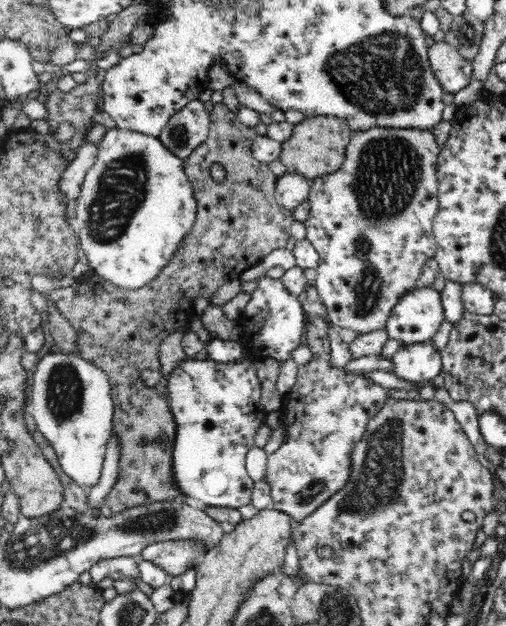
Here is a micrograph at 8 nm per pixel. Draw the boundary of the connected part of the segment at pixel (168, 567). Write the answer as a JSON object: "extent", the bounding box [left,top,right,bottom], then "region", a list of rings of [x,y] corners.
{"extent":[134,540,205,578],"region":[[[178,540],[177,542],[158,542],[148,545],[134,558],[140,562],[154,562],[171,578],[184,573],[188,565],[199,563],[205,552],[202,544],[190,542],[190,540]]]}

